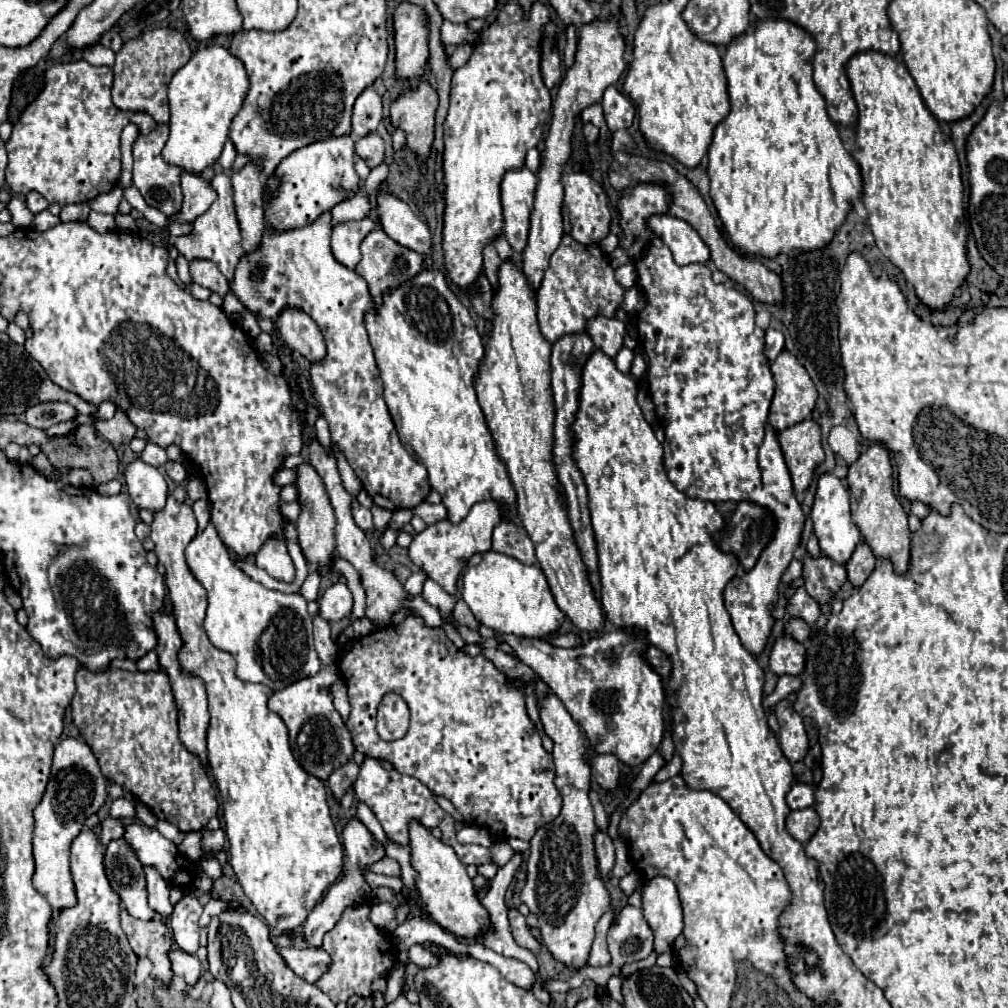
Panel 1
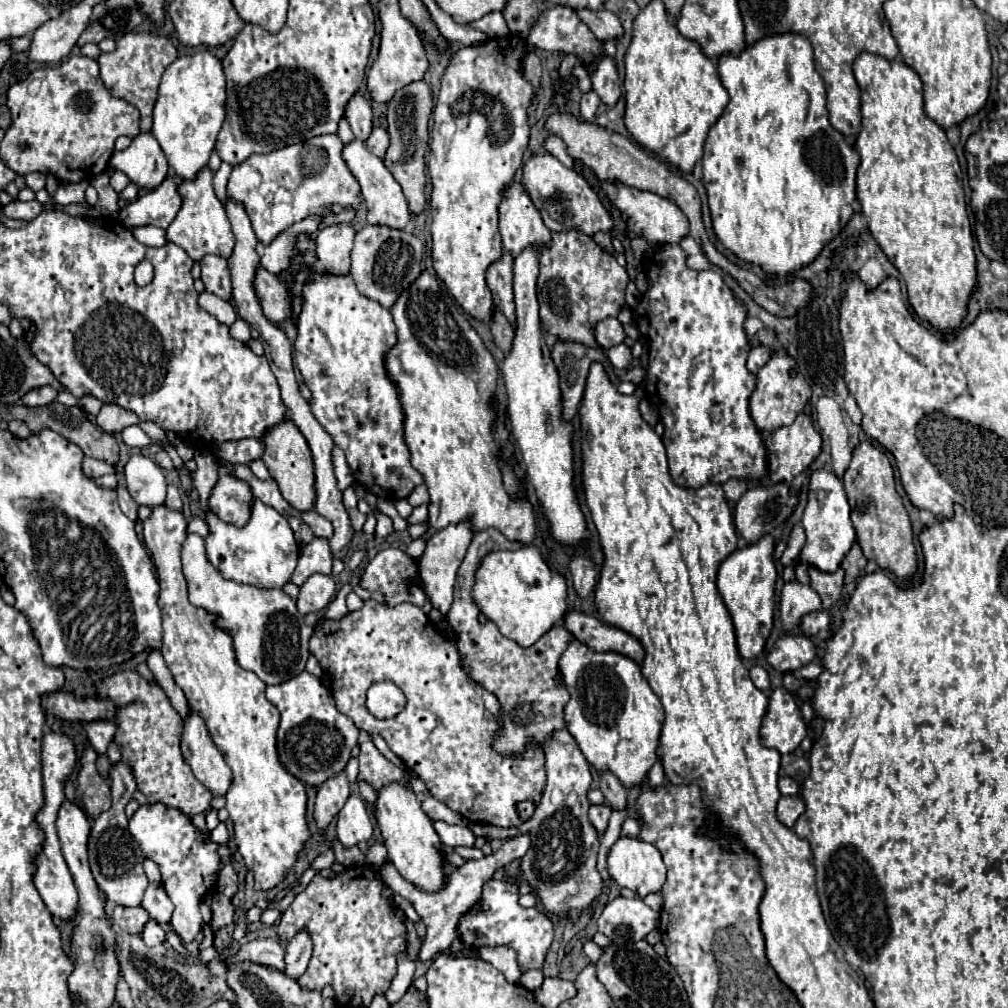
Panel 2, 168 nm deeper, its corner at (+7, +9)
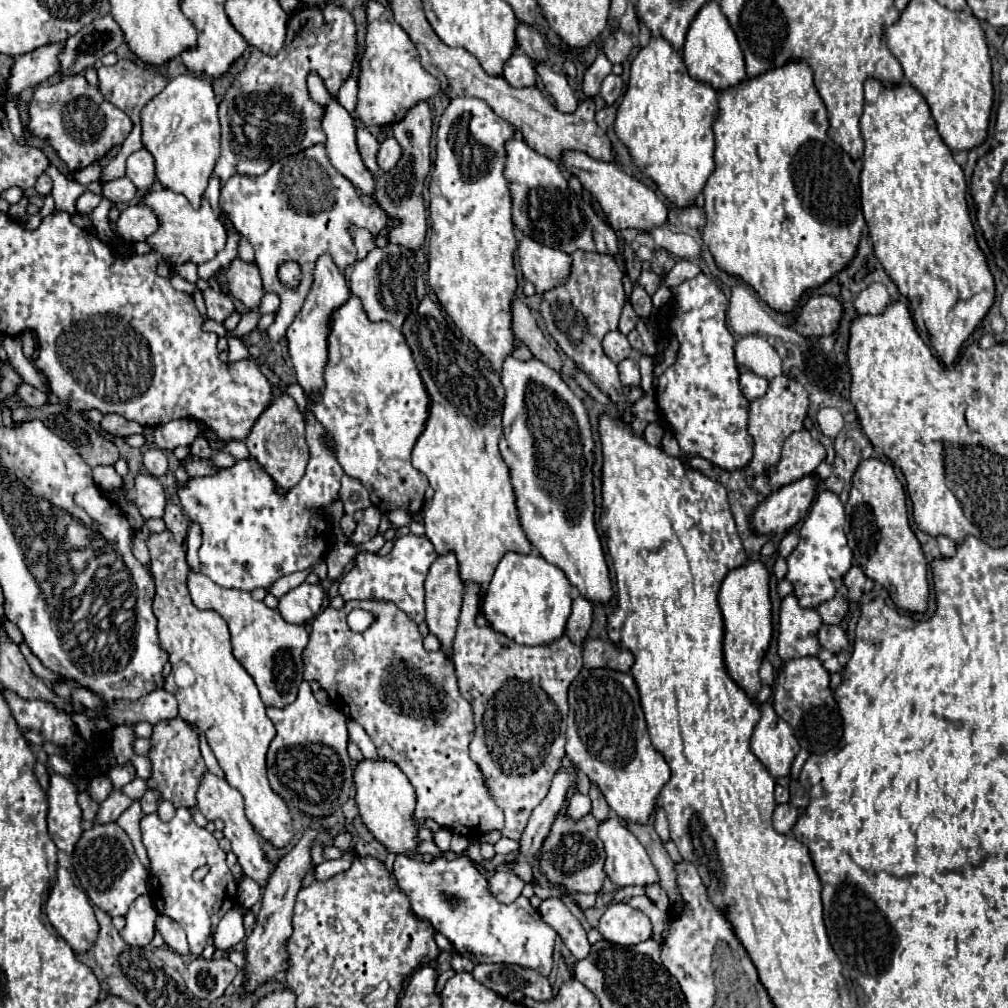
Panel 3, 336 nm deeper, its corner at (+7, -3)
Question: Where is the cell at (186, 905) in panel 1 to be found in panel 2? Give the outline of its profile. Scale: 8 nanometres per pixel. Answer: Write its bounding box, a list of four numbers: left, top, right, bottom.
[129,803,223,943]

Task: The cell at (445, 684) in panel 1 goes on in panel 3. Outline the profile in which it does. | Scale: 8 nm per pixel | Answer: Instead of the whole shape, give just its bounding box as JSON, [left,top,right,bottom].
[303,599,503,837]

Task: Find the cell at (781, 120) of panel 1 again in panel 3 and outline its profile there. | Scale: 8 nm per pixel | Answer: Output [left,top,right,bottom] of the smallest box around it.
[703,59,865,313]

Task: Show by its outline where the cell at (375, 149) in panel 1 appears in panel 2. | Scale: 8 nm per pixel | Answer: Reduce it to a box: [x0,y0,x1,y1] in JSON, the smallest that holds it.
[365,127,389,157]

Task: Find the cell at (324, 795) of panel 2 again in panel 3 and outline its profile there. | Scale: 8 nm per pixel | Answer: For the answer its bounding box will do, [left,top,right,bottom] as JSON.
[245,829,319,989]

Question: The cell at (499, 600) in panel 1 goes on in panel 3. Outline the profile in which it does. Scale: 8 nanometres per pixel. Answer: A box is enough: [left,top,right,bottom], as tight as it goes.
[481,553,571,645]

